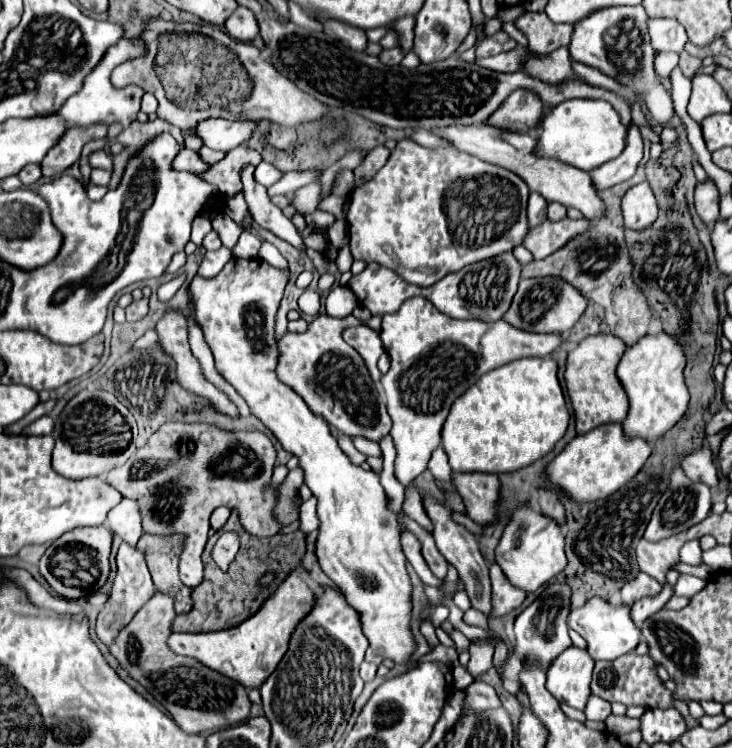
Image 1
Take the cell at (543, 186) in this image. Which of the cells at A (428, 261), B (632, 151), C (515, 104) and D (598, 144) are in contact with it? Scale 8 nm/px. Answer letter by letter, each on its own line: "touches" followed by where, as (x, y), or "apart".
A: touches (495, 164)
B: touches (593, 182)
C: touches (507, 131)
D: touches (556, 159)

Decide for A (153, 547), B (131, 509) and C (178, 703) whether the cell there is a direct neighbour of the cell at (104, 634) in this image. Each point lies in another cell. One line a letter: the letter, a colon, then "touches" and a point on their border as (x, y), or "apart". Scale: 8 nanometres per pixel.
A: touches (147, 567)
B: touches (129, 543)
C: touches (130, 620)

